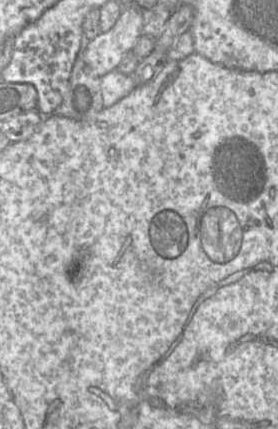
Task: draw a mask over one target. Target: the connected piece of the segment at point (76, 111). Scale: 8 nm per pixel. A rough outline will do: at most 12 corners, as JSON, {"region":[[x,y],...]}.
{"region":[[76,56],[54,115],[86,121],[104,108],[100,77]]}

